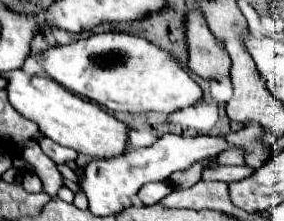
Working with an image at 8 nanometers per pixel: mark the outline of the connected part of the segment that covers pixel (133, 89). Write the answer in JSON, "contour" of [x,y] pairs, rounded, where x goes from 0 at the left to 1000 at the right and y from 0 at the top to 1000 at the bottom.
{"contour":[[[444,145],[331,154],[239,208],[169,217],[155,244],[120,262],[155,299],[169,344],[232,407],[345,462],[394,507],[549,507],[606,525],[627,498],[683,480],[718,434],[711,398],[676,362],[606,235]]]}

